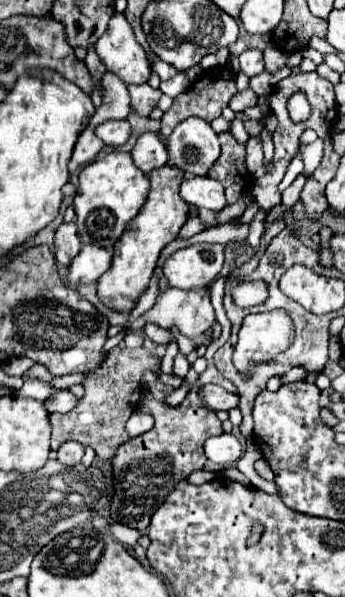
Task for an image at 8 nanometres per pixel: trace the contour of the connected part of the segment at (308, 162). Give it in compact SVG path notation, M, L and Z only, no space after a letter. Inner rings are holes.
M317 139L315 143L303 145L301 153L303 153L303 161L305 161L305 175L313 175L313 171L317 169L321 157L323 157L323 149L325 149L325 139Z

